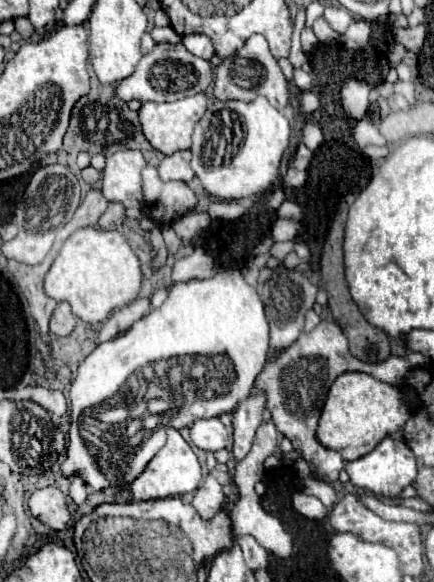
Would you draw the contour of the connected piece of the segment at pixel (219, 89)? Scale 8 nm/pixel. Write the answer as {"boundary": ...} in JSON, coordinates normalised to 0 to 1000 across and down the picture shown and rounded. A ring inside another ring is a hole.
{"boundary":[[[597,58],[578,62],[569,69],[569,76],[541,89],[541,96],[518,100],[500,117],[495,117],[495,148],[491,148],[491,162],[500,172],[560,172],[560,175],[583,175],[583,168],[592,165],[611,165],[634,186],[652,189],[666,168],[666,151],[661,151],[661,137],[638,110],[638,103],[629,100],[629,93],[620,89],[615,69]]]}

